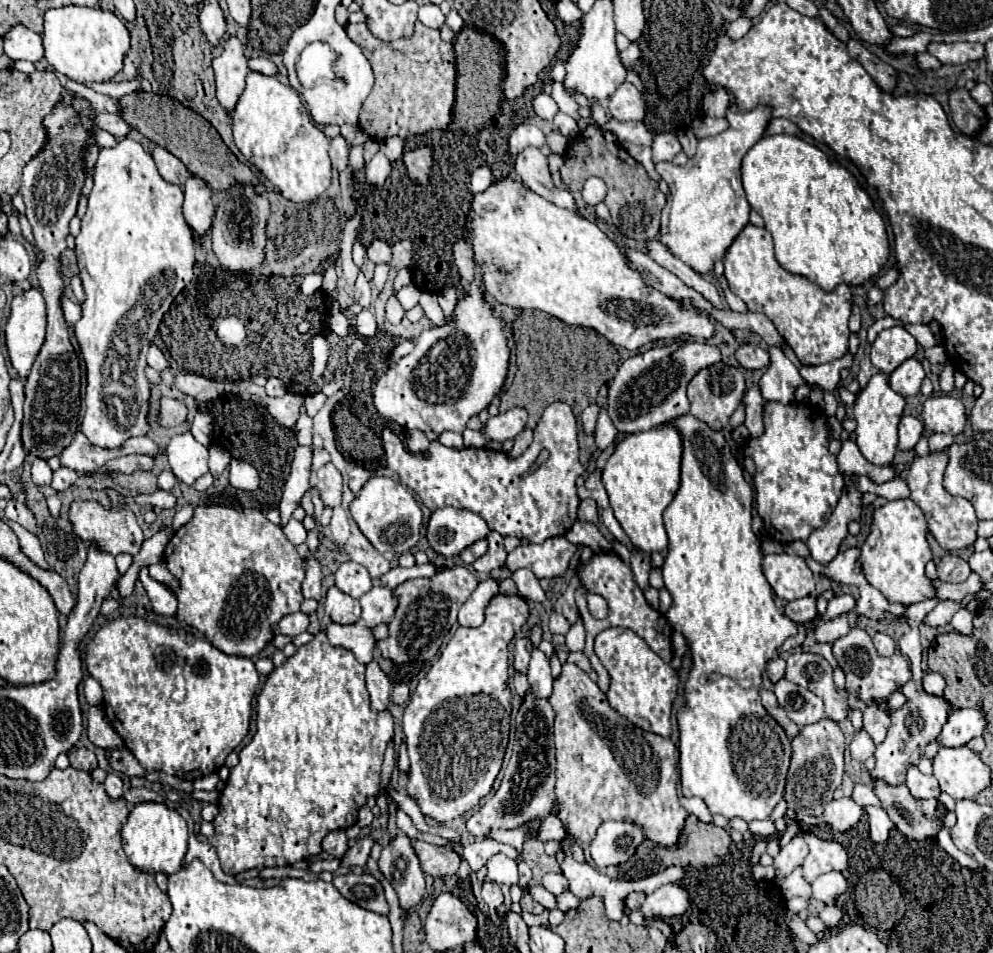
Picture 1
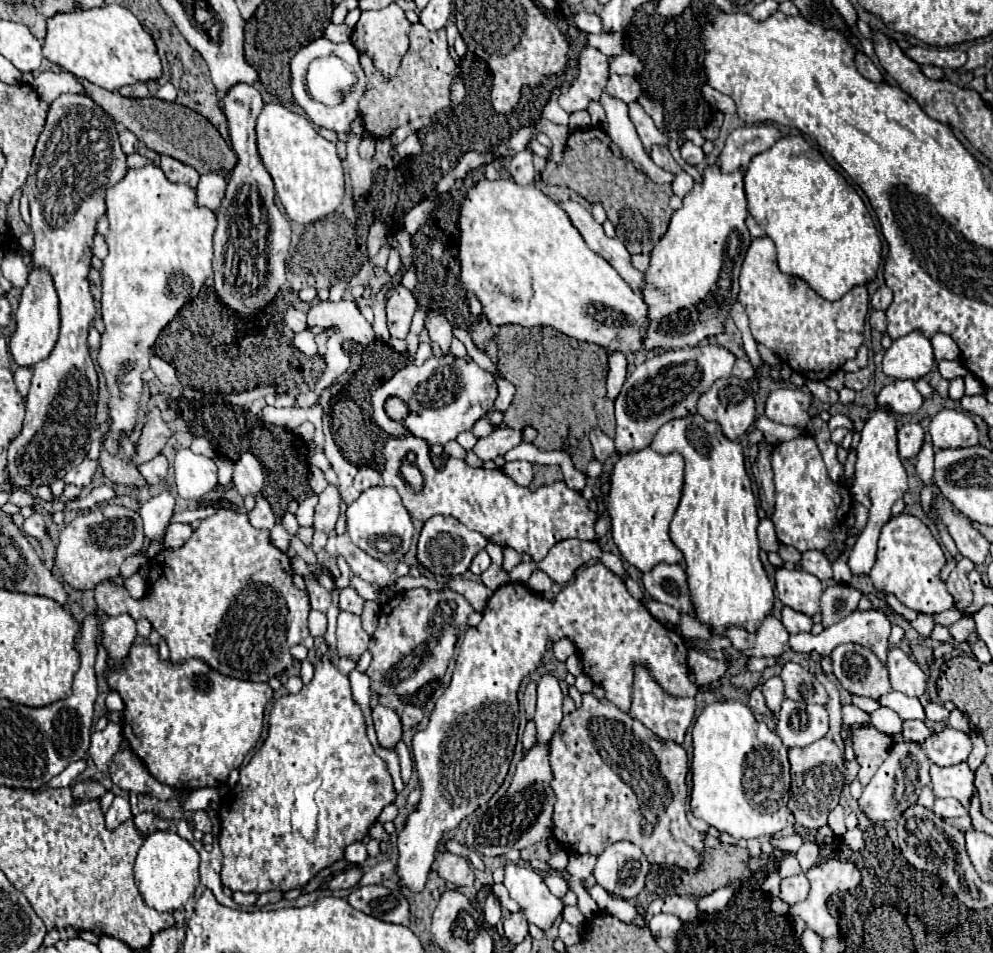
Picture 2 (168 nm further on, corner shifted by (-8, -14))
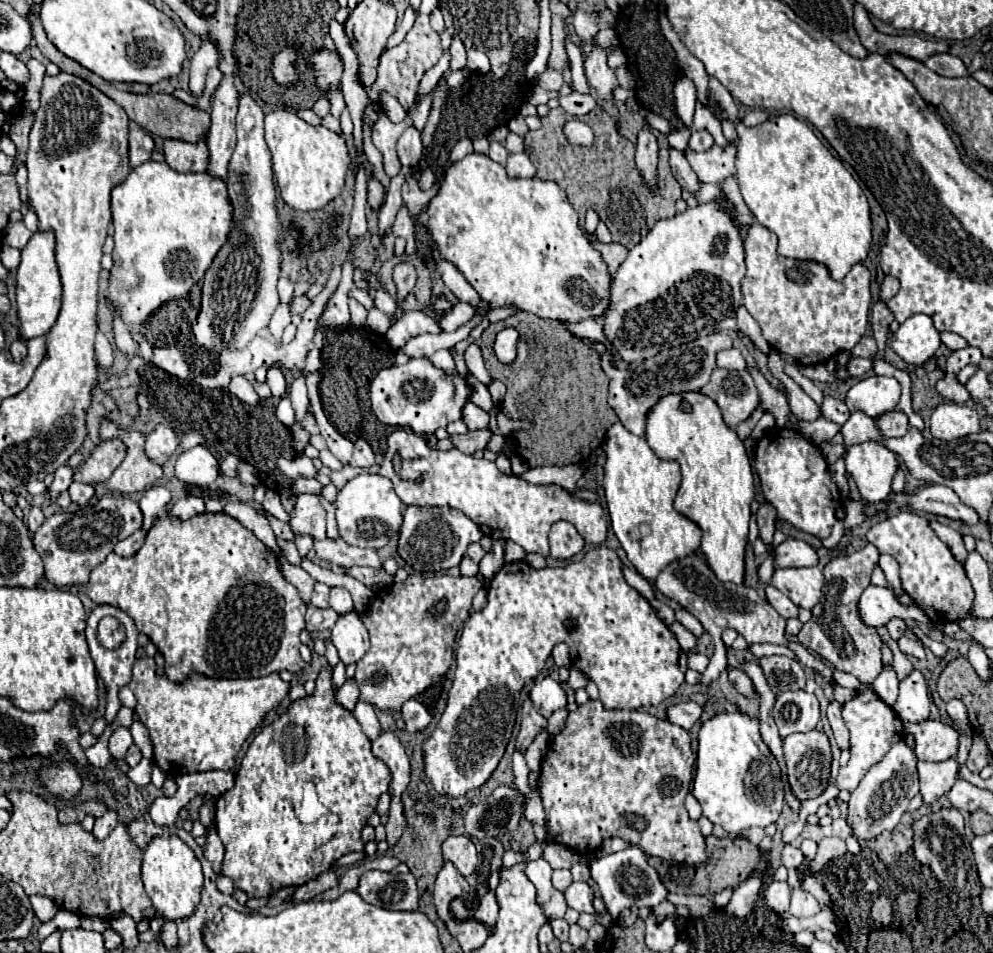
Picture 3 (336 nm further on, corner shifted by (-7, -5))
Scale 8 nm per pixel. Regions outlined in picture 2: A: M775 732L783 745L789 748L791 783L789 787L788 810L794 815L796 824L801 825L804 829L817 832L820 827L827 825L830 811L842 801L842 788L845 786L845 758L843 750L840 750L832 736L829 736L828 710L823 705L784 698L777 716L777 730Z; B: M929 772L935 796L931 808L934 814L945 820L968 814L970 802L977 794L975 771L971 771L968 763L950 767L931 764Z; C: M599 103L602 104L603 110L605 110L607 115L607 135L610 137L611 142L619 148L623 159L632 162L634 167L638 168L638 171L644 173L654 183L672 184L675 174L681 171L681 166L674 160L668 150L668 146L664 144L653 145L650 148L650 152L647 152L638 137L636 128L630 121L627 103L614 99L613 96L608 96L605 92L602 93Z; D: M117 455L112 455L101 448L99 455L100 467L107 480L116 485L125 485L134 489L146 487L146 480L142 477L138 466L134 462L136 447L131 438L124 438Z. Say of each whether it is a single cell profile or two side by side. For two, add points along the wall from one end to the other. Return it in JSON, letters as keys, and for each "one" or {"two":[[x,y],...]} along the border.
{"A":{"two":[[828,736],[817,738],[804,746],[791,746],[789,748]]},"B":{"two":[[935,798],[953,797],[967,809]]},"C":{"two":[[649,152],[649,156],[655,164],[674,174]]},"D":"one"}

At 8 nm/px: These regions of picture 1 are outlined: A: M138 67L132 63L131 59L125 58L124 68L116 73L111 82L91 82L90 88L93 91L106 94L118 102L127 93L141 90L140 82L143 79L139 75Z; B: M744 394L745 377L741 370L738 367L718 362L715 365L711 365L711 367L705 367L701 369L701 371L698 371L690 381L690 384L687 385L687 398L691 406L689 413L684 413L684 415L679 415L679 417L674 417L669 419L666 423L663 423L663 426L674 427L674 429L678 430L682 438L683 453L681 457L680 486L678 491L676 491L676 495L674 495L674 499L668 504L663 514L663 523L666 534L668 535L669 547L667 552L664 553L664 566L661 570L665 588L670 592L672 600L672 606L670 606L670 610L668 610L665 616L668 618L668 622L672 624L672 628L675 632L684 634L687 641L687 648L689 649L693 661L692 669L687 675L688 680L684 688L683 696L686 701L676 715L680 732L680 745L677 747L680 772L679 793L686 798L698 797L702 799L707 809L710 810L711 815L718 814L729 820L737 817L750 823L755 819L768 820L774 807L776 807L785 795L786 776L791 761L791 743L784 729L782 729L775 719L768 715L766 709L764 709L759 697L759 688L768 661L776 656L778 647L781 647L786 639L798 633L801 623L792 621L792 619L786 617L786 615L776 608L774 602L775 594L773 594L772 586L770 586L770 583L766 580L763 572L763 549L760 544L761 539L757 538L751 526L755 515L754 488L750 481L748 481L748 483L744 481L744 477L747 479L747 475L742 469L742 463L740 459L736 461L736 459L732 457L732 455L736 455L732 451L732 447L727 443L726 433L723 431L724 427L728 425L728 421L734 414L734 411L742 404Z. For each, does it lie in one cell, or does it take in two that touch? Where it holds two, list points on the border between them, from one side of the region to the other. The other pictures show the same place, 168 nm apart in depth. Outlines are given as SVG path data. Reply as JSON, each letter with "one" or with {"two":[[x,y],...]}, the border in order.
{"A":{"two":[[139,76],[128,81],[112,81]]},"B":{"two":[[689,411],[712,428],[722,430]]}}

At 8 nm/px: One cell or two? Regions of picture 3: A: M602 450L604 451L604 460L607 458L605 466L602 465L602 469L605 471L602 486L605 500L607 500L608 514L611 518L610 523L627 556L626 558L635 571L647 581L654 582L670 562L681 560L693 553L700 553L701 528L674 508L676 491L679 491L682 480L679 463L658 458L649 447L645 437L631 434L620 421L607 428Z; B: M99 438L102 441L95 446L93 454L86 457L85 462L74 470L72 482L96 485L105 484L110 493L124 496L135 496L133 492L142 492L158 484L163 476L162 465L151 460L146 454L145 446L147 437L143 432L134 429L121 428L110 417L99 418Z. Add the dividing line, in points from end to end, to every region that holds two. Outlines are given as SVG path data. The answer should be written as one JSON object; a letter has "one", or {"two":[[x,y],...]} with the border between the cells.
{"A":"one","B":{"two":[[102,441],[117,438],[124,446],[124,457],[104,482]]}}

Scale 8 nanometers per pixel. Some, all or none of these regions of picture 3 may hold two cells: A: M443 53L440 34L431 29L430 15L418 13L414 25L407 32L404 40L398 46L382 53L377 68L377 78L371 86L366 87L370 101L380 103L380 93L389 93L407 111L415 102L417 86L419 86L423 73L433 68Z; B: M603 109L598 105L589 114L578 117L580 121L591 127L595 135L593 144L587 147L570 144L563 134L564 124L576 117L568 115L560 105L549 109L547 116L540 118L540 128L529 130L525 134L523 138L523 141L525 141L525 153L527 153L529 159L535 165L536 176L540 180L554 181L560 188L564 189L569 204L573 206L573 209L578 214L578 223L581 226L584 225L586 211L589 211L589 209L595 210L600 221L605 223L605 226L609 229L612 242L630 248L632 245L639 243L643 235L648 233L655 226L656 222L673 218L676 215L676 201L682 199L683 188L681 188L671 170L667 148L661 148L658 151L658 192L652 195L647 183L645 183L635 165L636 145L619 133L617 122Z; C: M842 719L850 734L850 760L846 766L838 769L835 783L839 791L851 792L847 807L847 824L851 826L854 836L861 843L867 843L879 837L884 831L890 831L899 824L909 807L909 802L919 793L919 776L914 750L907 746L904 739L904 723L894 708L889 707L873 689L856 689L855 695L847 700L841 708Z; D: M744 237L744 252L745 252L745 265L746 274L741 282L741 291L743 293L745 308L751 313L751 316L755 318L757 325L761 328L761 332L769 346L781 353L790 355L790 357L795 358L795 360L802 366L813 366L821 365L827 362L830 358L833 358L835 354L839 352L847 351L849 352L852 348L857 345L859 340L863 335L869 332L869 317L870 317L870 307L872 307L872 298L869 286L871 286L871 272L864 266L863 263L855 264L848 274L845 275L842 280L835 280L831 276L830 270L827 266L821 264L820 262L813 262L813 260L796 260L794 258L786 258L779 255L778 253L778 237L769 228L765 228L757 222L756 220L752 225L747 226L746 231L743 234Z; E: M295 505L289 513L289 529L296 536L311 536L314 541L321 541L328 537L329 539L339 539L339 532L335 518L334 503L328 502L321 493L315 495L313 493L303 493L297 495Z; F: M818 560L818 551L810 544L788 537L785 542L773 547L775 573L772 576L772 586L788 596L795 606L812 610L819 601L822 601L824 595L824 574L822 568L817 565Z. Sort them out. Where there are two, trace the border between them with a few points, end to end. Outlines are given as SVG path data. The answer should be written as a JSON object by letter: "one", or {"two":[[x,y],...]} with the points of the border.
{"A":"one","B":"one","C":{"two":[[904,739],[897,741],[864,774],[852,792]]},"D":"one","E":{"two":[[318,495],[319,501],[325,510],[326,536]]},"F":{"two":[[816,565],[780,567],[775,570]]}}

